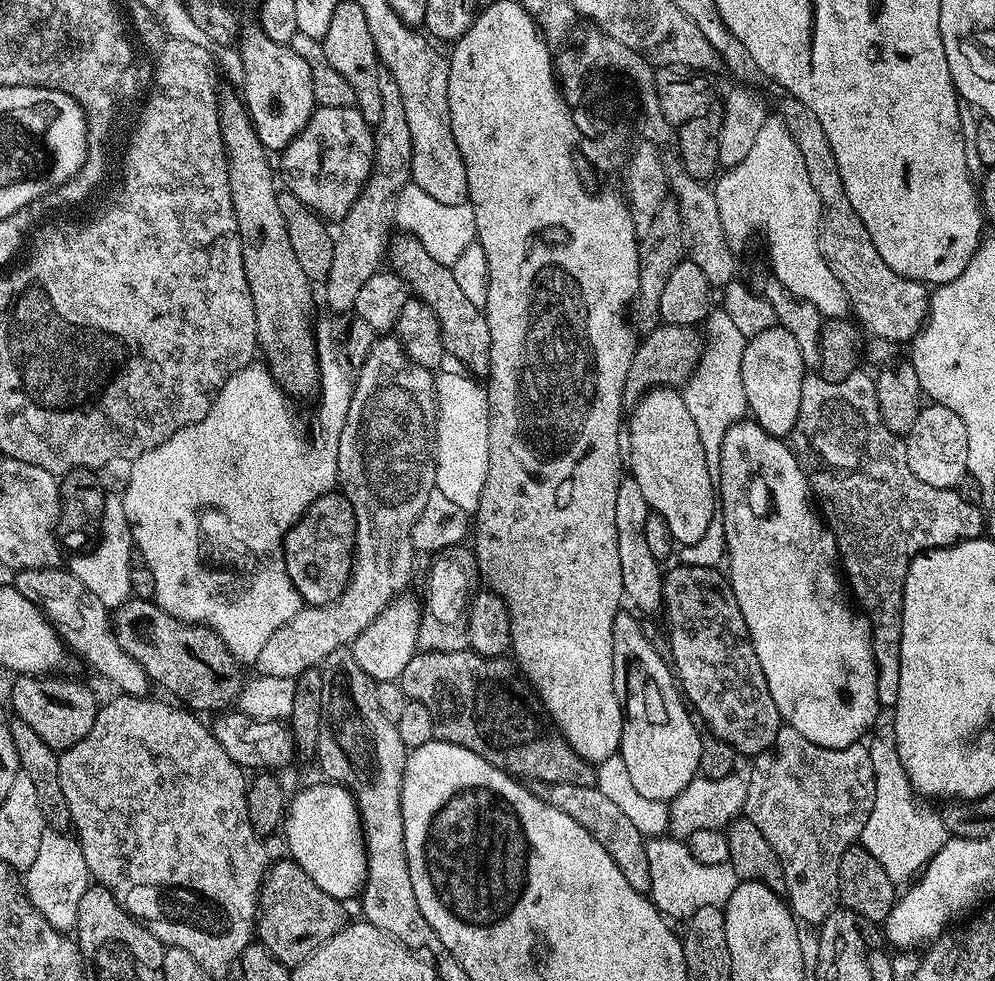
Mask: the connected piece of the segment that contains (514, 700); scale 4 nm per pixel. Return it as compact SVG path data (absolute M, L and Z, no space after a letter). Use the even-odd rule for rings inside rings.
M471 650L463 652L421 652L406 662L406 670L402 670L399 679L400 686L407 699L422 702L426 710L430 710L430 718L434 718L434 737L437 740L445 740L451 744L462 746L466 750L475 750L476 742L484 746L484 752L508 752L508 748L514 748L514 740L538 740L530 734L540 736L557 736L559 726L552 721L552 715L544 708L540 697L536 695L532 685L522 675L519 667L507 655L483 656Z

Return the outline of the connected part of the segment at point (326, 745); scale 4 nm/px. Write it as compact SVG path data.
M347 647L334 650L324 659L320 677L322 726L318 730L314 759L320 763L325 781L340 784L352 793L360 812L364 847L368 849L368 877L360 896L363 919L401 942L429 939L432 927L422 918L422 910L418 910L414 886L410 886L408 852L404 849L400 795L408 752L402 738L398 738L395 723L384 716L382 707L378 706L377 681L369 678L366 670L354 662Z

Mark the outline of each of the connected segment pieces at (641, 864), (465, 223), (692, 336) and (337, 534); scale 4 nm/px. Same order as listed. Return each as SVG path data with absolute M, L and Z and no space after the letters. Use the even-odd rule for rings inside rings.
M570 783L536 784L534 791L541 800L554 806L554 810L562 810L562 814L570 814L570 818L574 818L578 826L582 826L598 842L602 842L606 854L610 854L610 858L618 862L618 870L626 874L626 882L630 882L634 890L648 893L650 862L646 862L646 850L644 849L646 838L630 823L630 818L626 818L626 814L618 810L618 805L612 799L602 794L595 785L586 787L573 786Z
M411 182L398 198L395 227L422 242L422 246L426 246L426 254L430 254L434 262L449 266L458 262L458 258L462 258L462 250L476 240L476 219L471 204L465 202L458 206L446 206L446 202L437 202L435 198L430 198L430 194L426 194L426 190Z
M661 322L637 343L636 353L630 362L630 370L626 370L625 405L637 404L641 396L646 395L649 388L653 386L683 386L687 384L689 376L696 369L696 363L699 362L702 351L702 336L699 336L696 331L697 329L691 324Z
M336 490L318 497L284 535L286 574L290 574L290 582L305 605L329 604L340 599L350 579L355 546L356 519L348 499ZM328 556L332 557L328 560Z

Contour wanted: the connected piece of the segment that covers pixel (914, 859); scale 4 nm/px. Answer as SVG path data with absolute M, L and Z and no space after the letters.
M877 723L871 729L866 747L874 766L874 806L870 806L870 818L866 818L866 826L862 826L858 844L874 854L878 866L886 870L893 884L900 886L911 881L930 863L934 854L938 854L950 839L950 834L939 811L931 812L926 805L919 804L924 802L918 799L918 793L906 774L906 766L902 766L902 758L898 758L898 742L892 723Z

